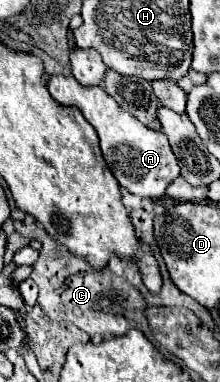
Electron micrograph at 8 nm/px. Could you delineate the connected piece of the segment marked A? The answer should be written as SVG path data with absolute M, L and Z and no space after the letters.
M51 76L49 94L63 106L75 106L83 112L83 116L93 124L93 128L99 134L103 158L117 178L117 182L129 190L131 194L137 194L141 198L163 198L165 188L179 176L179 164L175 154L169 148L167 136L159 130L151 130L135 116L125 112L101 86L87 88L81 86L73 76Z

